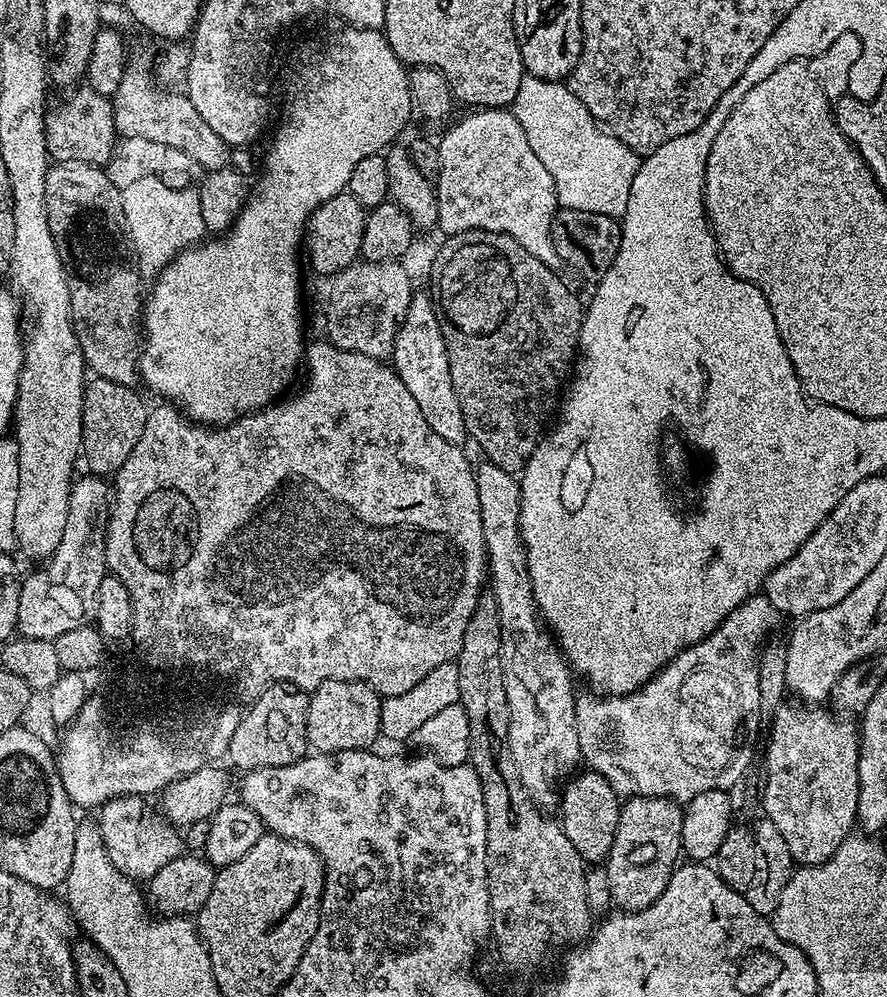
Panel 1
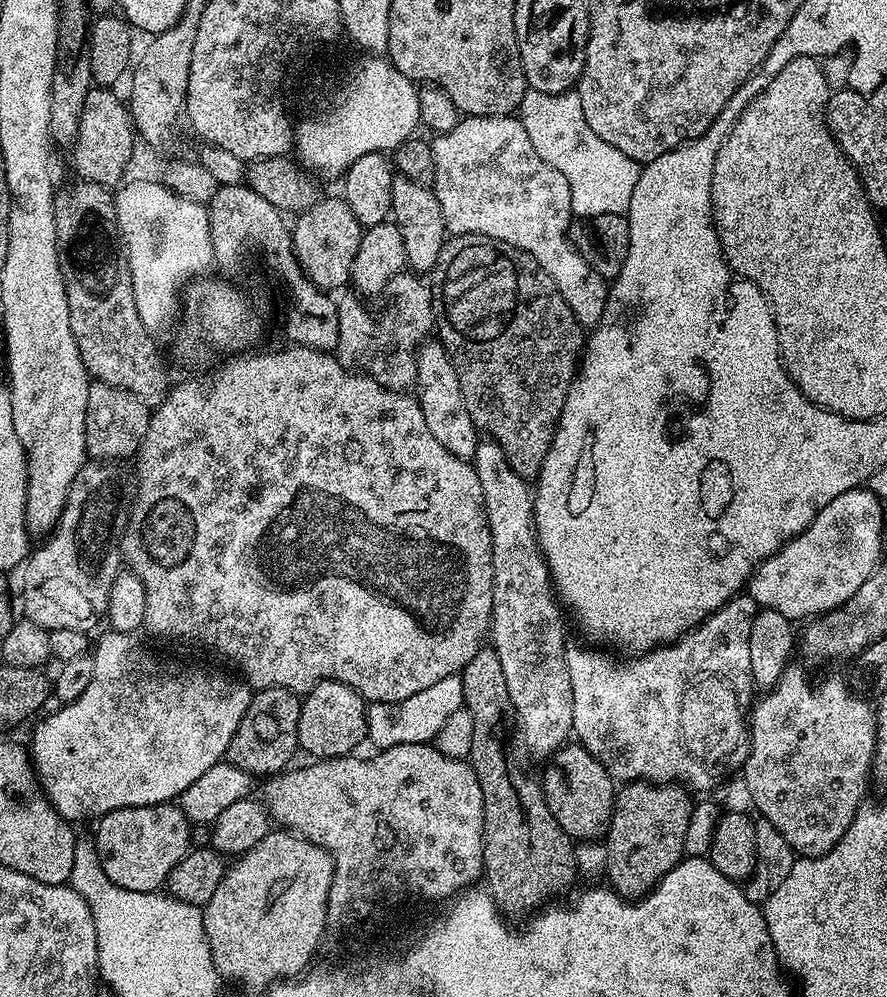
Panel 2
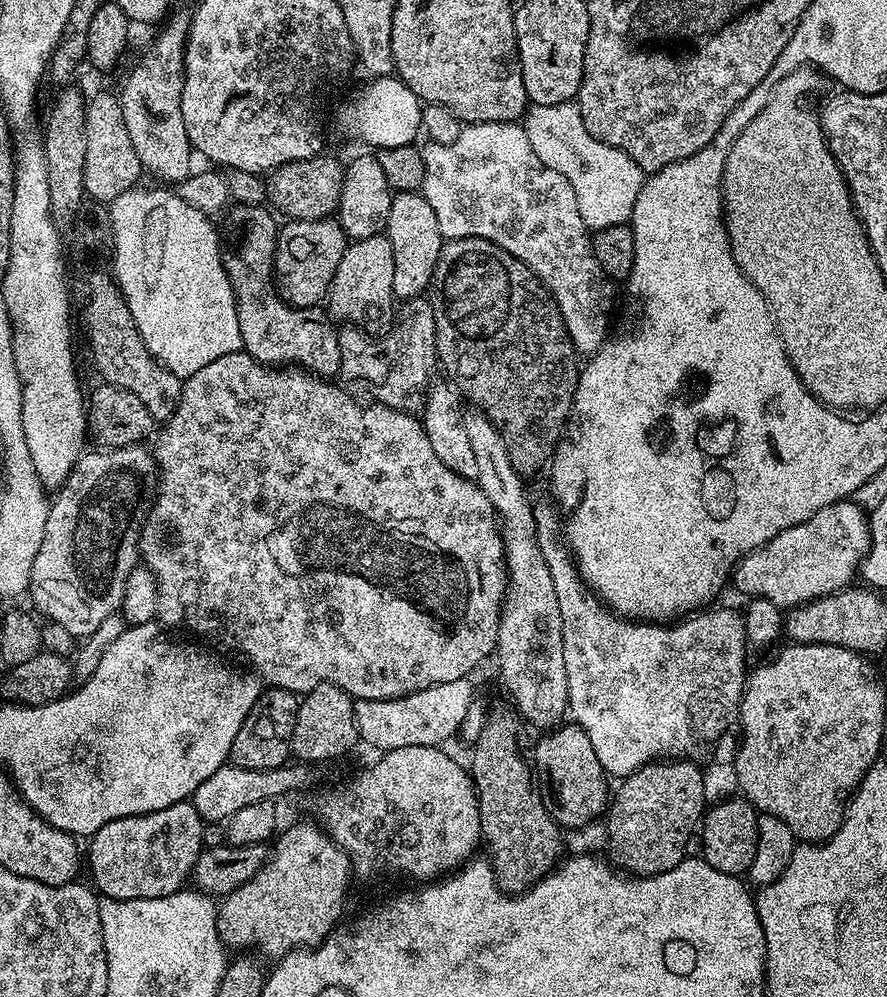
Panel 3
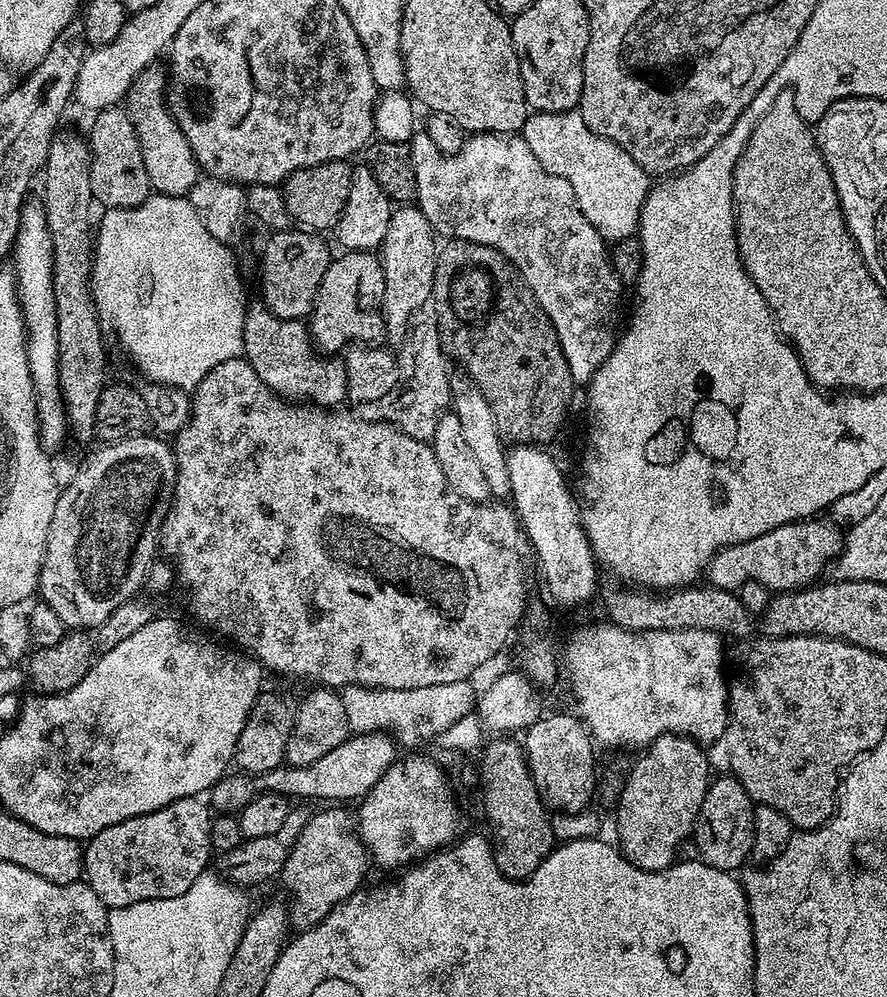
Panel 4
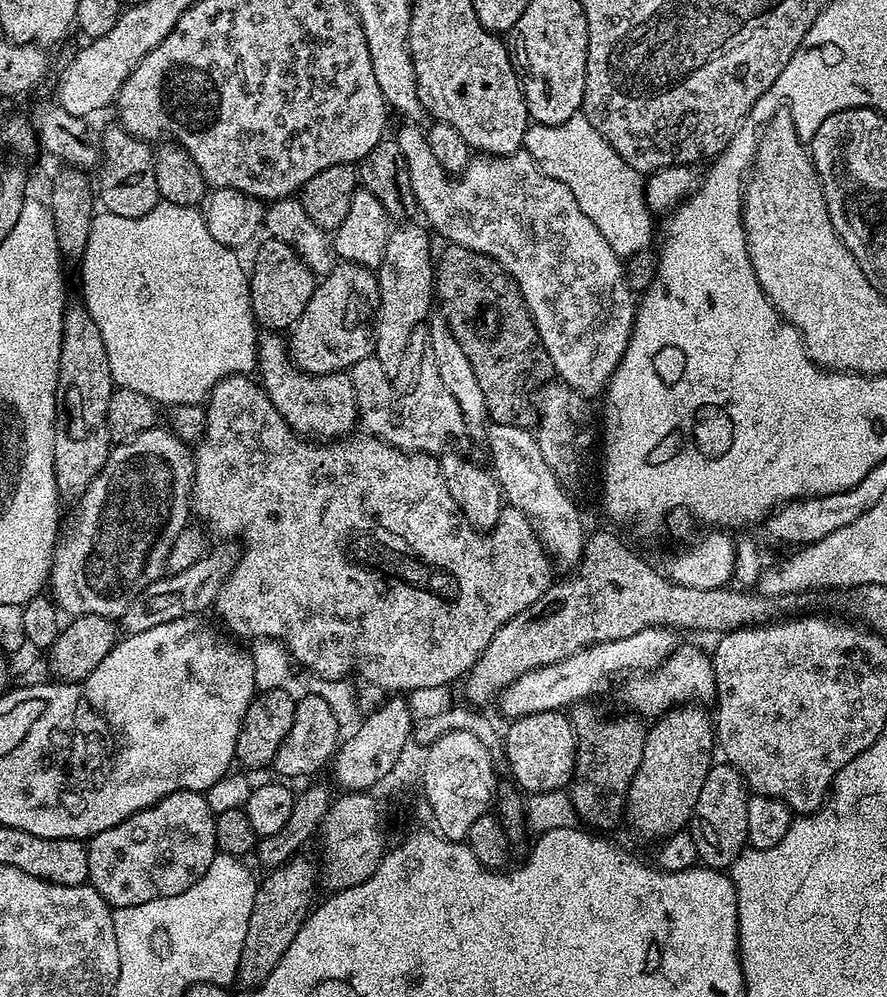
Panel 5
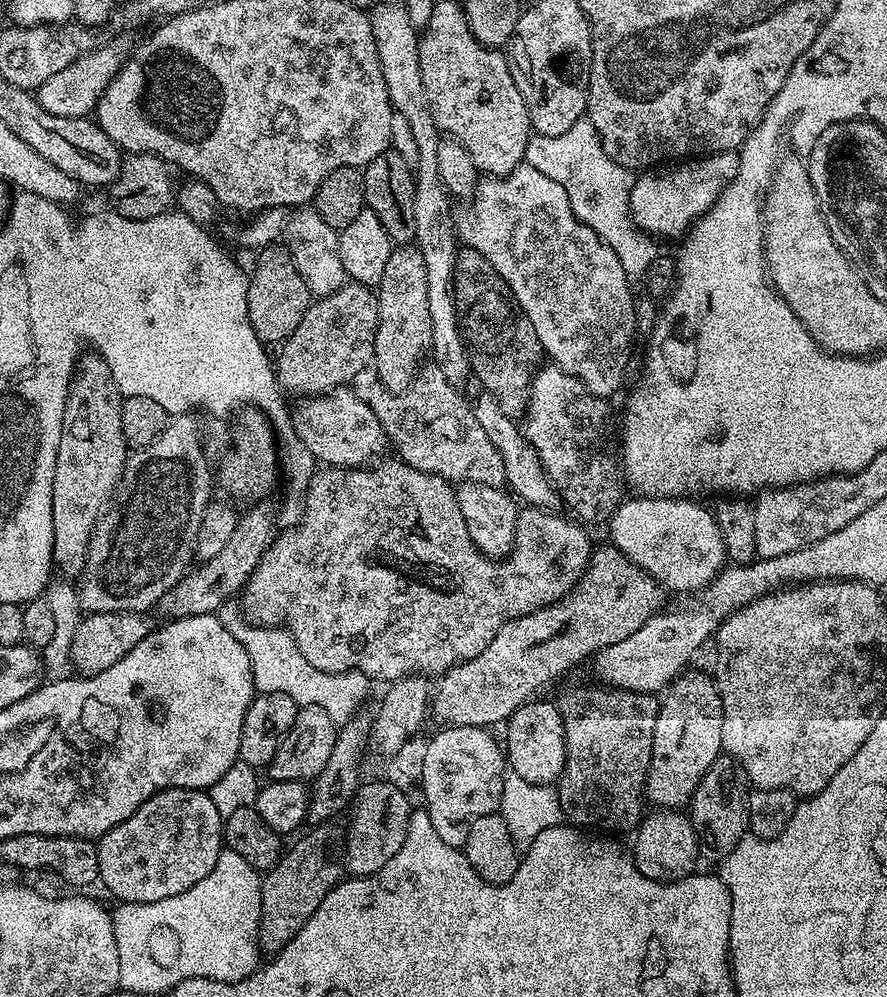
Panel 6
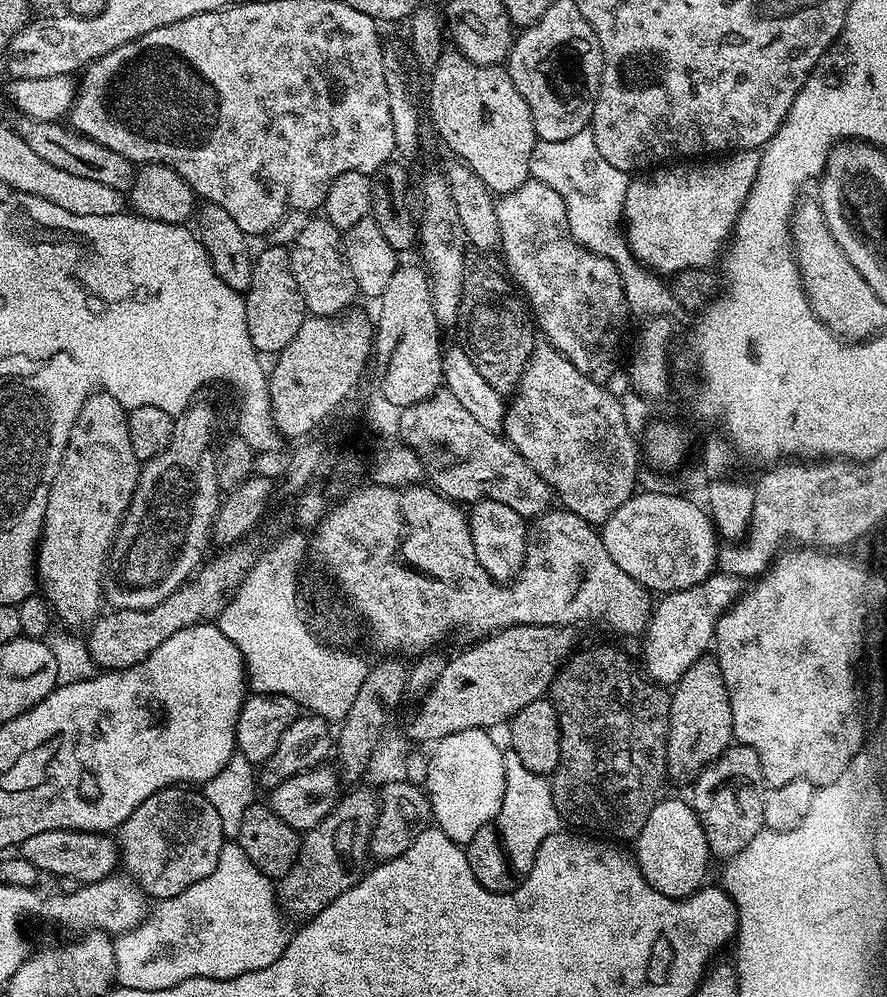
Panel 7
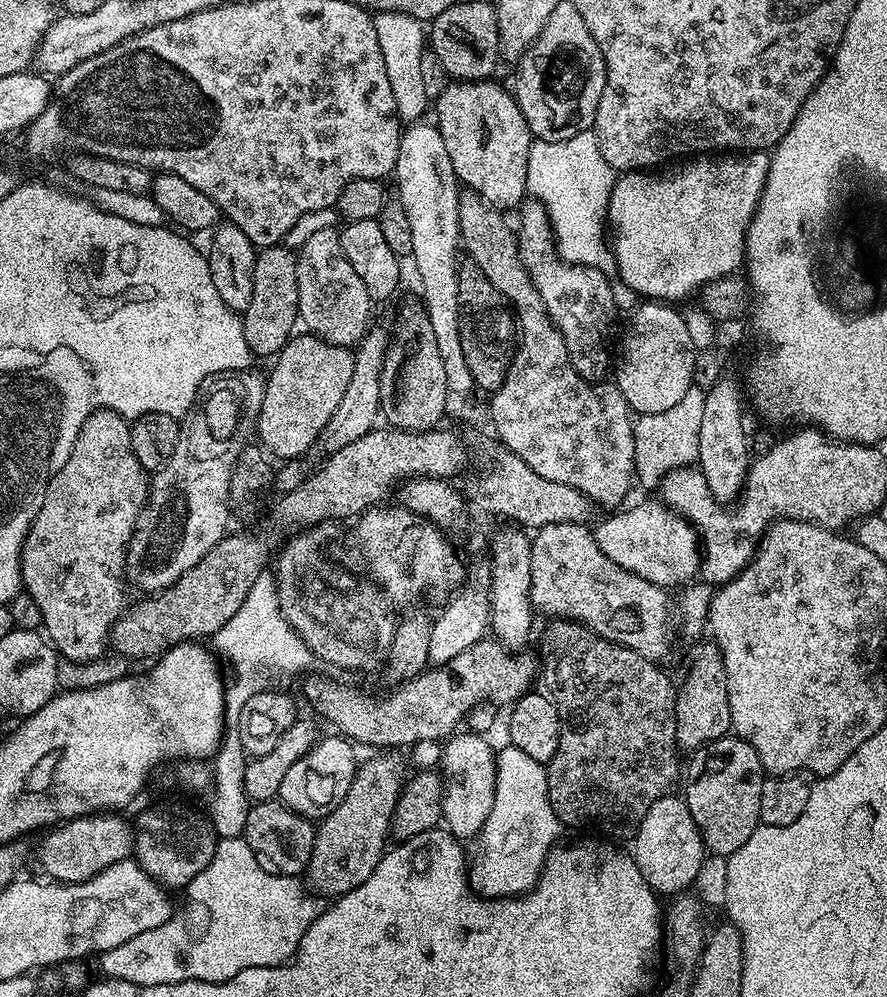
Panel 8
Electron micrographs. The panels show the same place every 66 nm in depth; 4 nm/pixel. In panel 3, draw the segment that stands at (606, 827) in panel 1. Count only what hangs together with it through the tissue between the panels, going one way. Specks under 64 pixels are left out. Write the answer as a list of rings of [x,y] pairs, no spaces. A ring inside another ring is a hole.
[[[564,722],[551,730],[545,731],[544,736],[536,744],[536,760],[534,756],[534,775],[540,797],[552,819],[561,829],[586,826],[590,822],[600,820],[605,815],[610,803],[610,777],[605,772],[602,762],[598,762],[598,754],[594,754],[594,746],[590,746],[590,738],[586,738],[586,730],[582,730],[575,722]]]

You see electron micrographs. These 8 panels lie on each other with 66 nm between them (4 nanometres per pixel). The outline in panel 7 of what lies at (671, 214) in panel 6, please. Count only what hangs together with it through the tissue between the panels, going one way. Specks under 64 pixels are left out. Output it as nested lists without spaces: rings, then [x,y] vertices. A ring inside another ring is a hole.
[[[733,150],[719,158],[696,158],[691,162],[672,162],[667,166],[657,167],[647,174],[629,179],[624,199],[622,227],[624,235],[628,237],[630,250],[637,260],[653,273],[670,278],[684,270],[691,268],[704,270],[715,265],[721,259],[732,226],[736,223],[736,216],[746,202],[750,186],[756,177],[759,160],[755,151]]]

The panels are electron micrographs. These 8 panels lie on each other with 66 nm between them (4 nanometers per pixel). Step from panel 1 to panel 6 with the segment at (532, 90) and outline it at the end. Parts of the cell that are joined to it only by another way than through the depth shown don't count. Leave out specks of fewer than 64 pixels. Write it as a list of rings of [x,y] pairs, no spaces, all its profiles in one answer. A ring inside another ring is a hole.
[[[585,118],[574,122],[574,126],[570,126],[570,130],[565,130],[562,134],[529,136],[524,158],[526,163],[534,166],[534,170],[542,170],[542,174],[546,174],[546,178],[554,178],[554,182],[558,182],[558,186],[562,186],[566,190],[566,194],[570,198],[570,210],[582,224],[588,226],[590,230],[594,230],[594,234],[598,234],[598,238],[602,238],[602,242],[606,242],[606,246],[610,246],[610,250],[614,250],[618,262],[622,262],[622,270],[626,270],[629,281],[643,281],[648,275],[648,267],[652,265],[658,255],[658,249],[652,245],[655,243],[632,221],[632,211],[628,203],[634,176],[629,169],[614,162],[614,158],[610,158],[606,154],[600,141],[600,135],[594,130],[590,121]]]

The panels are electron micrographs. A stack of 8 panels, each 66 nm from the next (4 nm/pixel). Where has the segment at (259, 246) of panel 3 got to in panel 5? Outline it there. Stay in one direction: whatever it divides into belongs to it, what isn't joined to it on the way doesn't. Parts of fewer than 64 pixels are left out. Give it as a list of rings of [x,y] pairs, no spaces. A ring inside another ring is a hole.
[[[268,330],[256,342],[256,362],[258,373],[260,372],[258,380],[264,391],[268,393],[270,402],[274,402],[278,414],[282,414],[282,418],[286,418],[288,425],[298,435],[313,442],[336,442],[347,437],[353,431],[351,428],[357,427],[358,424],[356,395],[354,394],[354,382],[351,375],[347,371],[342,371],[322,374],[321,376],[311,376],[310,373],[304,372],[293,364],[289,341],[285,337],[283,340],[280,336],[283,335],[279,331]]]

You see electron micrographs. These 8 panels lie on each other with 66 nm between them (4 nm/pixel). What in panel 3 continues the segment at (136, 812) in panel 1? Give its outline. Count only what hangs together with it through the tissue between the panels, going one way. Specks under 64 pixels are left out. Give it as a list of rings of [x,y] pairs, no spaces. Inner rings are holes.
[[[189,801],[110,822],[110,828],[122,828],[122,900],[166,897],[179,891],[204,849],[204,825]]]

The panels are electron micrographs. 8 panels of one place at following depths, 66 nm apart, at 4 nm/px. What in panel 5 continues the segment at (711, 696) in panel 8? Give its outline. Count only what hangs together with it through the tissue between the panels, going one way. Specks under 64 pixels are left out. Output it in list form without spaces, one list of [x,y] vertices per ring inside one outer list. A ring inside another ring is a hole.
[[[696,704],[670,708],[647,729],[642,761],[627,792],[625,819],[646,838],[662,838],[687,827],[691,821],[702,782],[714,763],[714,720]]]

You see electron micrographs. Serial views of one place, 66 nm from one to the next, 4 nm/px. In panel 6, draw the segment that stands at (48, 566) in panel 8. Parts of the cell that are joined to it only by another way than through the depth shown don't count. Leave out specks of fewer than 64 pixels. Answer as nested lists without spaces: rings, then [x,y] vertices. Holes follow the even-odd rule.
[[[88,350],[76,362],[72,385],[68,387],[68,397],[62,418],[62,438],[58,442],[58,458],[54,462],[54,486],[52,487],[52,513],[54,514],[54,550],[52,563],[60,568],[65,577],[79,577],[84,557],[88,554],[88,543],[96,521],[100,519],[108,499],[115,488],[121,487],[124,479],[124,465],[130,455],[128,439],[122,434],[122,406],[124,400],[118,386],[110,374],[110,366],[95,351]]]

